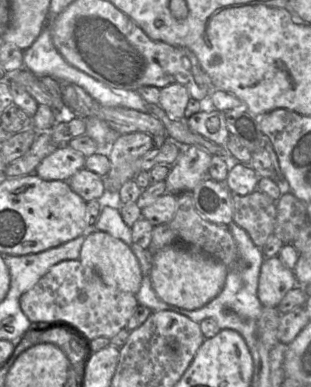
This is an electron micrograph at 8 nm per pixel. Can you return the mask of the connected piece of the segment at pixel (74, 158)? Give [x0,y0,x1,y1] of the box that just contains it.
[35,146,86,181]

